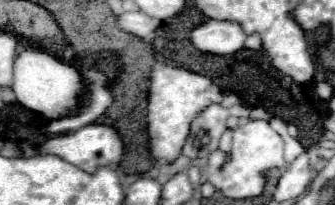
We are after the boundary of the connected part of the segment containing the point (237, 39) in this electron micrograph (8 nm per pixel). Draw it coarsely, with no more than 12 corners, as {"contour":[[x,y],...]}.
{"contour":[[205,21],[191,31],[203,53],[233,55],[245,33],[237,23]]}

